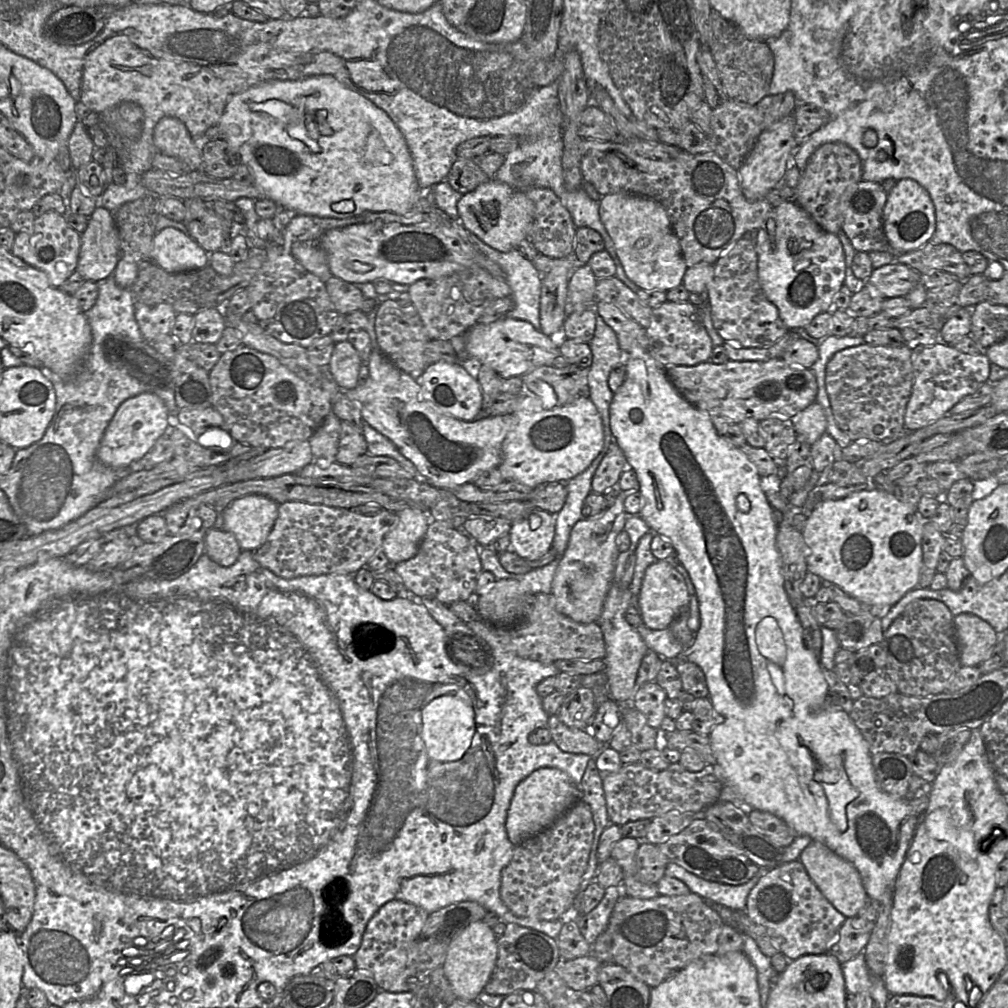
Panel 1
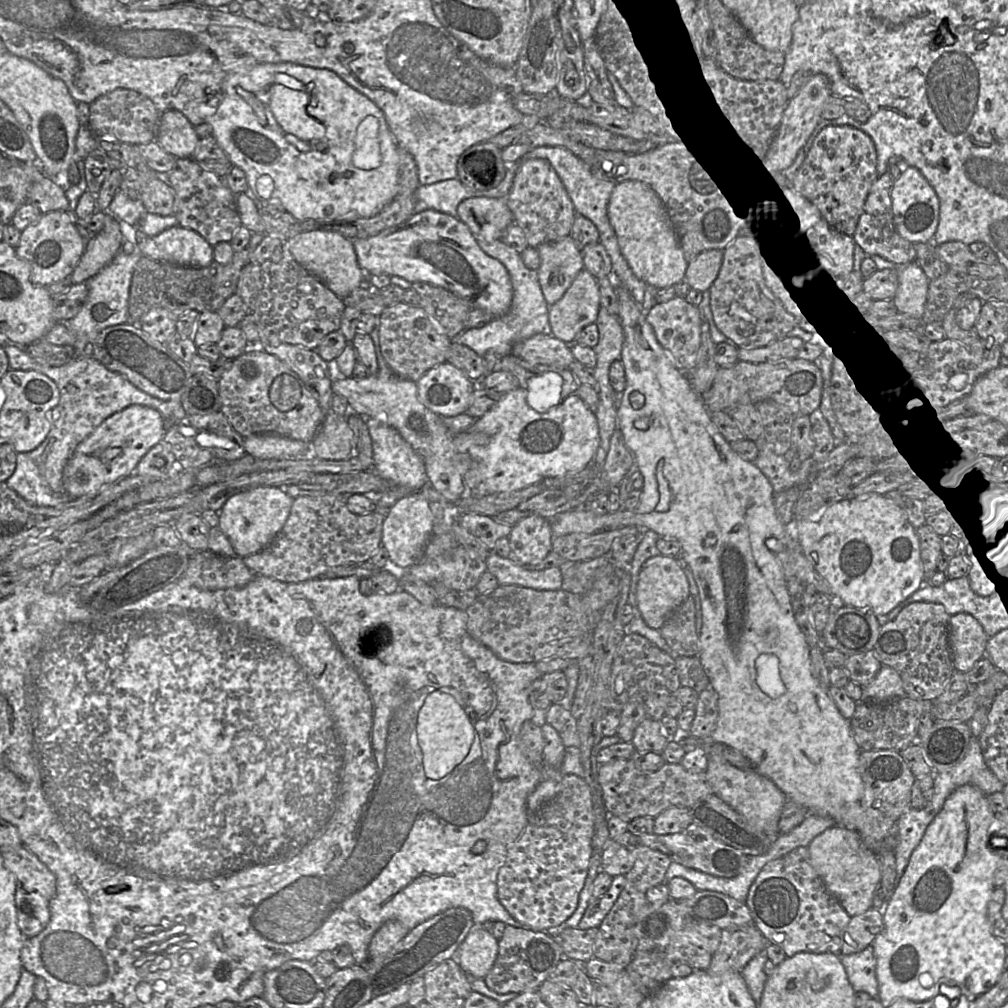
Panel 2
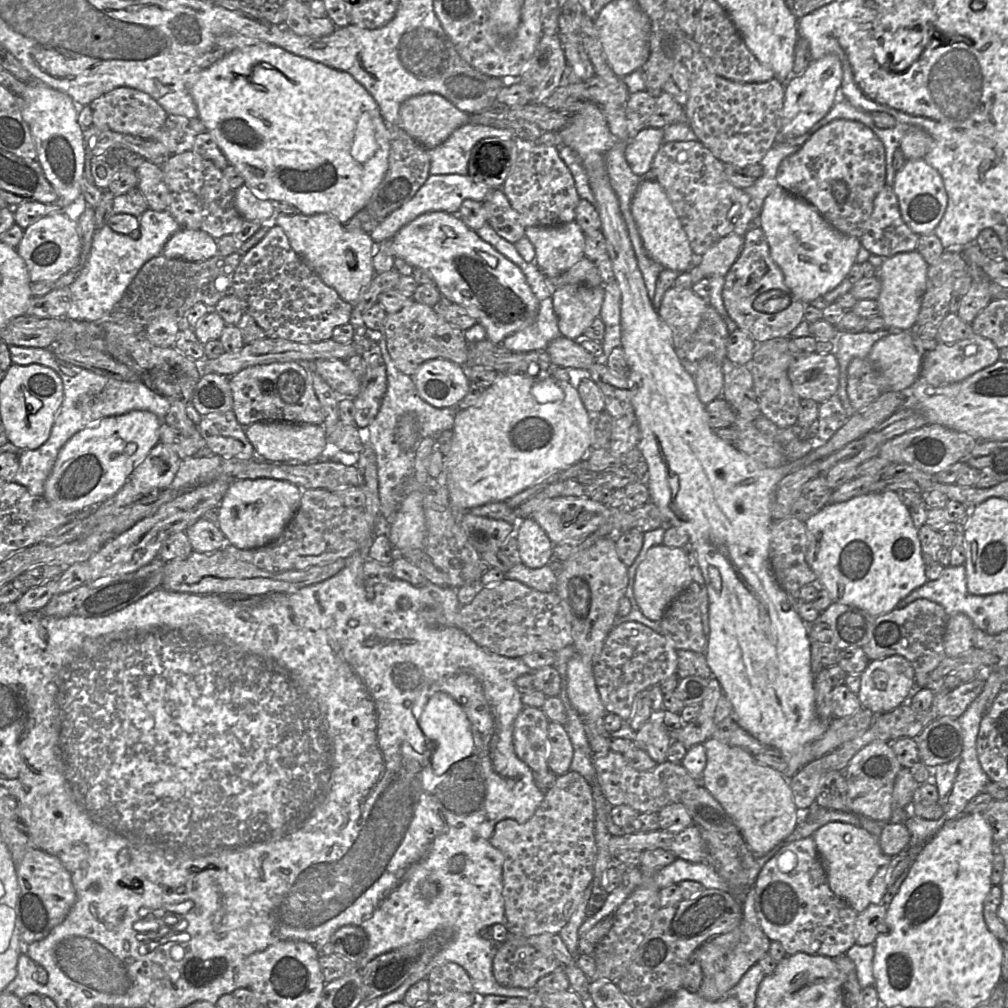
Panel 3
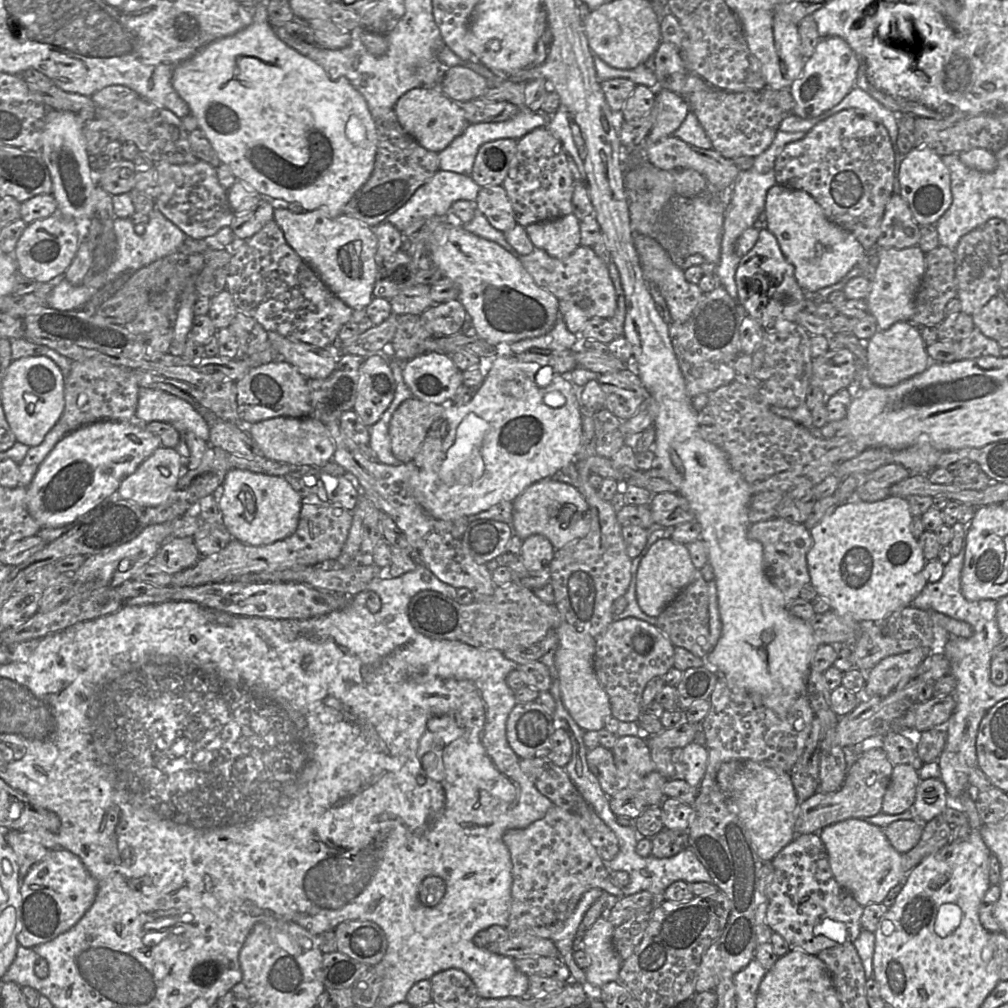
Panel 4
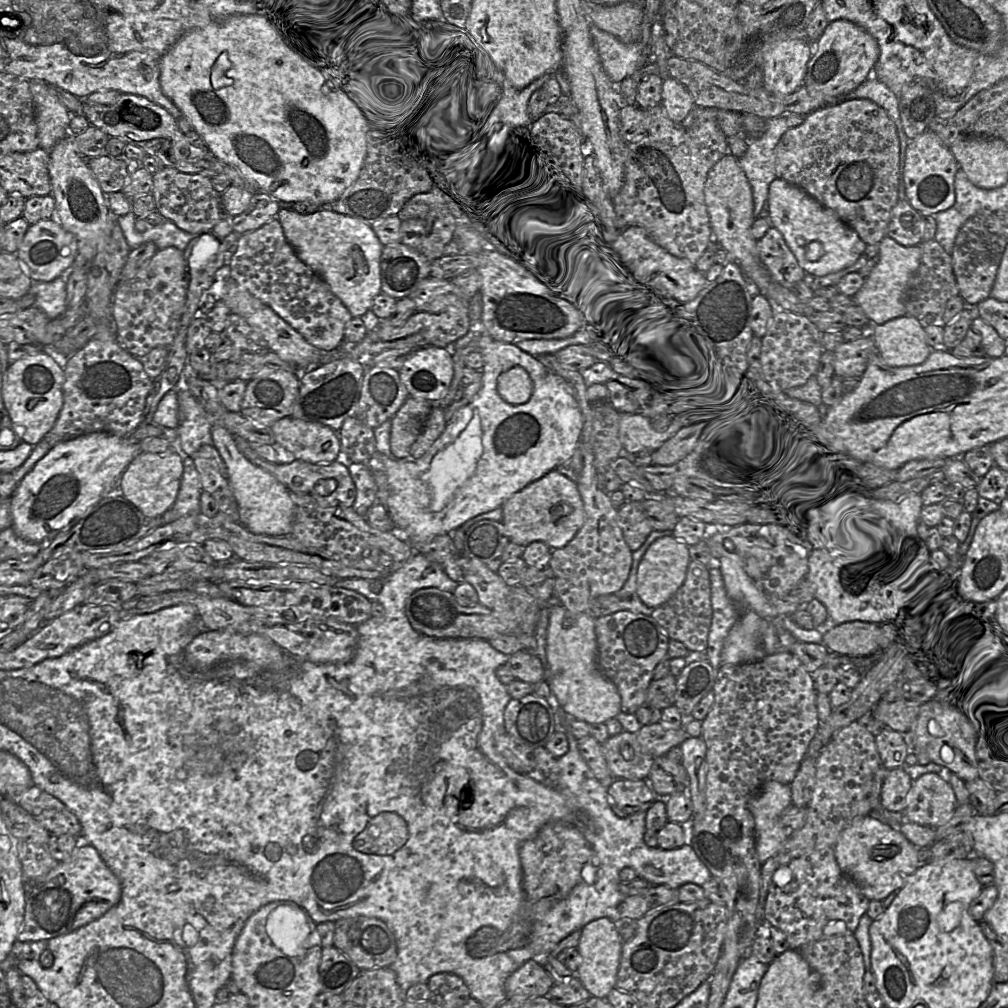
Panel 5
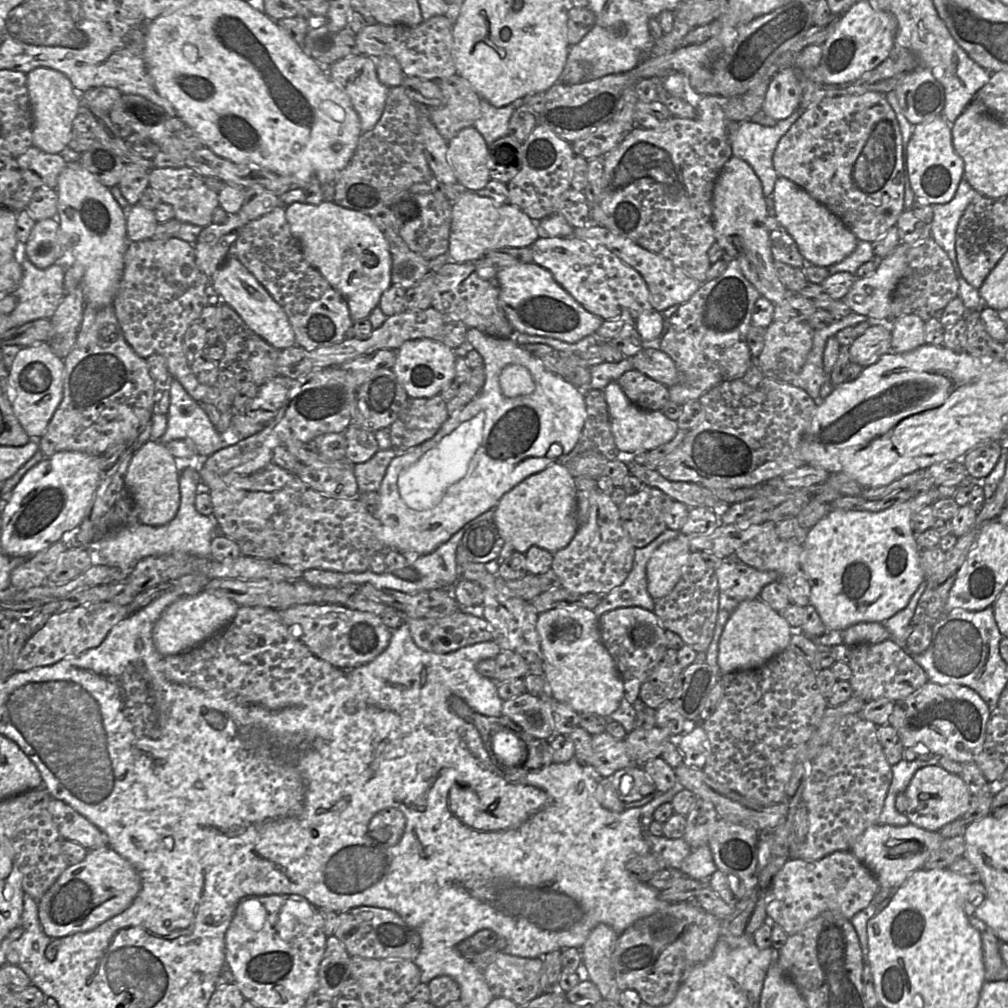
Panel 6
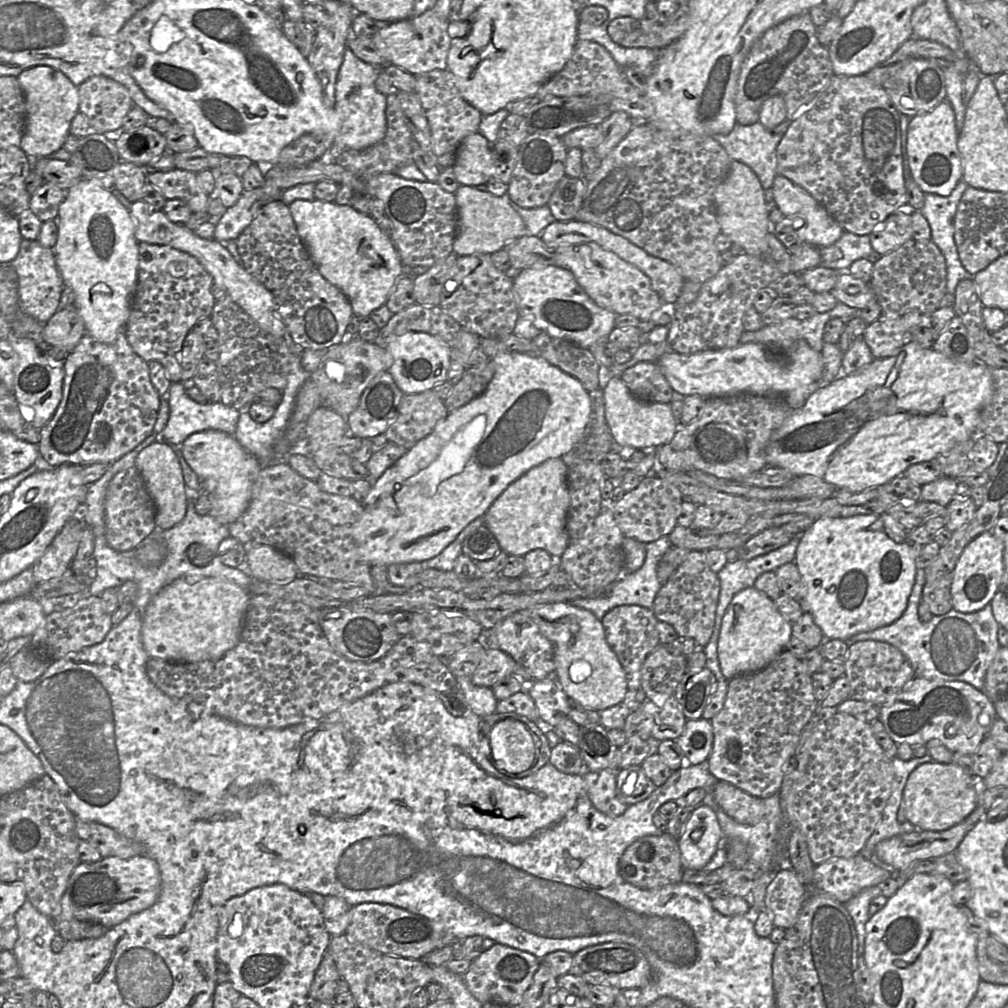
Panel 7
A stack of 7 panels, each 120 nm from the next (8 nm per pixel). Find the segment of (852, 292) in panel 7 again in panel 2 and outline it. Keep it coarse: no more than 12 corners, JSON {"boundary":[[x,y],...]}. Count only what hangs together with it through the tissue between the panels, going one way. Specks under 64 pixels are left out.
{"boundary":[[916,261],[898,267],[895,310],[921,318],[929,279]]}

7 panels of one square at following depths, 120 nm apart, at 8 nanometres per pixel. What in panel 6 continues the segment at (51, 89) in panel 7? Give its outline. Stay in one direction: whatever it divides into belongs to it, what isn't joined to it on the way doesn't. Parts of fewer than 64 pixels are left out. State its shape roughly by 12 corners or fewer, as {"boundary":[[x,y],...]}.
{"boundary":[[60,71],[27,75],[33,146],[60,154],[81,96]]}

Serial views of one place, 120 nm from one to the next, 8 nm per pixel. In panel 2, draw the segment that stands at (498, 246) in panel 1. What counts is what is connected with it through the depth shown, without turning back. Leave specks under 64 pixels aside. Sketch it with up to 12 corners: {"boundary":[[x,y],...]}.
{"boundary":[[467,198],[457,219],[473,235],[501,240],[514,222],[505,198]]}

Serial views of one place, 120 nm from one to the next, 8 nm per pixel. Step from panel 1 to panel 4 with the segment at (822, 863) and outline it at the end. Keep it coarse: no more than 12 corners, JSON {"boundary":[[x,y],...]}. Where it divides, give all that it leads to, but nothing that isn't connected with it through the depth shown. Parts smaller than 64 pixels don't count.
{"boundary":[[861,818],[818,833],[836,882],[863,908],[903,883],[898,853]]}

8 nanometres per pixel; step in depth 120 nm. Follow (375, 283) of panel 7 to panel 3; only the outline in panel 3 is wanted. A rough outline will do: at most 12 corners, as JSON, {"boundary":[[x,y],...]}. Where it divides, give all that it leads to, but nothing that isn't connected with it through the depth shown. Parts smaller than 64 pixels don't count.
{"boundary":[[325,213],[285,215],[294,252],[351,305],[376,274],[376,244]]}

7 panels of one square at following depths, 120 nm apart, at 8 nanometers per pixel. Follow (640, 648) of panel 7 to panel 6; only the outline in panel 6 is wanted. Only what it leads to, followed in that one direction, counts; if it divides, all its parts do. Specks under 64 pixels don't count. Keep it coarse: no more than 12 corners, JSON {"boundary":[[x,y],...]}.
{"boundary":[[653,611],[599,617],[601,640],[633,704],[667,651]]}

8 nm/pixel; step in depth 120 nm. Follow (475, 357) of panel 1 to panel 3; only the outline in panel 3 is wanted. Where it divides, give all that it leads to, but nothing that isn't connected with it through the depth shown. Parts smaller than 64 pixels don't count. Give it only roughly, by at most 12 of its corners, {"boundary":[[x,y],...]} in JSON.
{"boundary":[[563,336],[545,351],[554,365],[588,370],[596,363],[579,341]]}

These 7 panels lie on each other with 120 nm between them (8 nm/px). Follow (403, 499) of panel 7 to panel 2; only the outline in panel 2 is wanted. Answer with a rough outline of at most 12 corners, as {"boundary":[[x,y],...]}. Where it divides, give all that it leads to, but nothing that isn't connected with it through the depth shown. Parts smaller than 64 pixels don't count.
{"boundary":[[518,387],[467,430],[479,496],[590,465],[594,412],[576,394],[544,412]]}

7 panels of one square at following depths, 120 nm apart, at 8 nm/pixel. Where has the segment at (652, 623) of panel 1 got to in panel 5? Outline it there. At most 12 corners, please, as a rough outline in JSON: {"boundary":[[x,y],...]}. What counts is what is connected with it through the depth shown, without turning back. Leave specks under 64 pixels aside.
{"boundary":[[655,540],[638,567],[637,594],[654,609],[684,583],[689,547]]}

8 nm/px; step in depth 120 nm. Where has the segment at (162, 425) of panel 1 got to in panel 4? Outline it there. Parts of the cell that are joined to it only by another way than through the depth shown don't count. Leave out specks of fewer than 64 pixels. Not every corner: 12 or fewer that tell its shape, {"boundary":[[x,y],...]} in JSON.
{"boundary":[[145,422],[64,436],[27,487],[41,528],[73,523],[161,446]]}

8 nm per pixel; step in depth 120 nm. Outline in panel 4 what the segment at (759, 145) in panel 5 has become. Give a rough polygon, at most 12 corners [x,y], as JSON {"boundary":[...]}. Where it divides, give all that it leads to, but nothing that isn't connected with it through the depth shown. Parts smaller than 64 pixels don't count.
{"boundary":[[778,129],[771,145],[739,172],[724,212],[715,275],[737,299],[737,240],[765,210],[776,158],[805,132]]}

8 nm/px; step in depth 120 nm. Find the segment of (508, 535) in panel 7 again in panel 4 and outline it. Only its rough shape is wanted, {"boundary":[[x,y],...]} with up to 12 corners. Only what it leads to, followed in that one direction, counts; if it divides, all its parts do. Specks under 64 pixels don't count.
{"boundary":[[550,478],[513,503],[513,533],[555,550],[585,537],[591,509]]}

